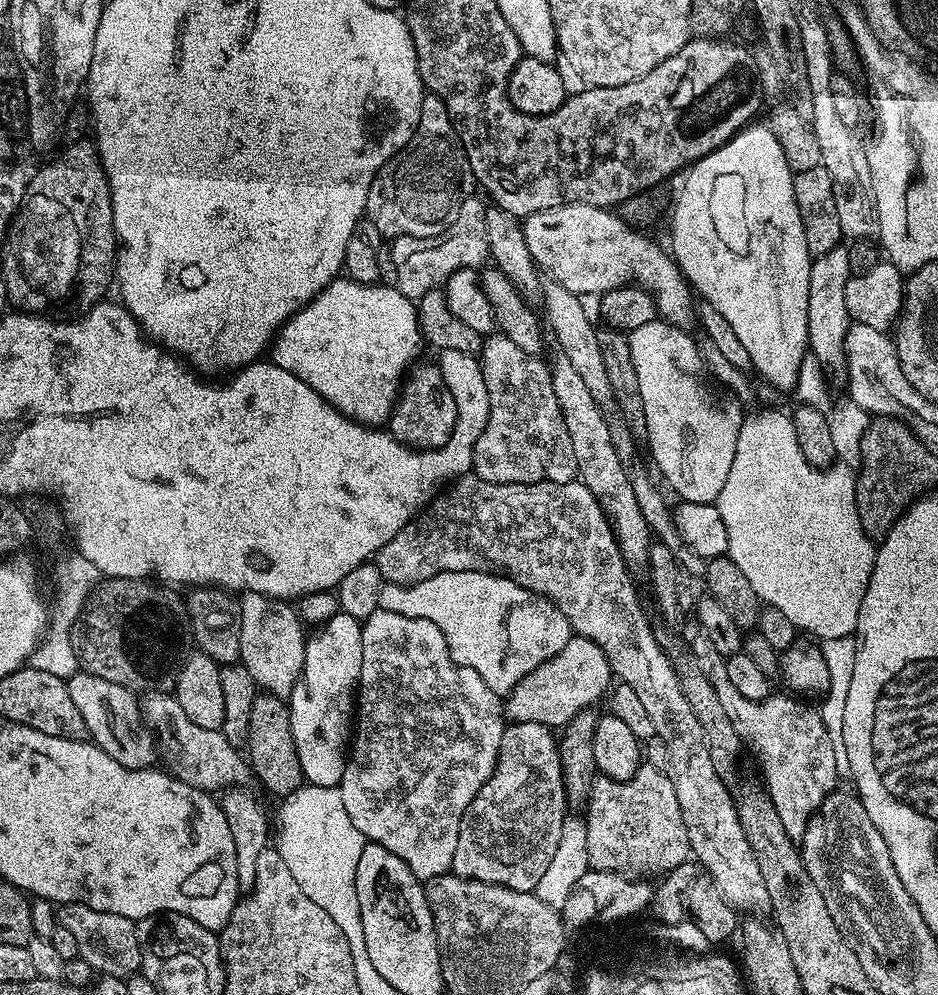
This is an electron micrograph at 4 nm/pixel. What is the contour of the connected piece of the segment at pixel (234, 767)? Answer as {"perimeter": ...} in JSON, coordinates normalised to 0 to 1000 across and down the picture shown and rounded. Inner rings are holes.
{"perimeter":[[[178,695],[157,696],[149,704],[149,715],[152,727],[164,734],[173,764],[179,767],[178,775],[189,784],[213,792],[220,797],[230,798],[236,794],[263,789],[263,784],[270,783],[264,764],[257,759],[252,750],[241,744],[236,733],[220,733],[208,729],[195,717],[187,698]]]}

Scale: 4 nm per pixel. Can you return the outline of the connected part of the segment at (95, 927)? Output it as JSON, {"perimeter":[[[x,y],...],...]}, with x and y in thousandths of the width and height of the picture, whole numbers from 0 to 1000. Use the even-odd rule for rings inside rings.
{"perimeter":[[[90,908],[67,909],[61,914],[61,928],[80,942],[83,962],[93,967],[101,978],[135,984],[154,969],[151,945],[144,926],[126,919],[99,915]]]}

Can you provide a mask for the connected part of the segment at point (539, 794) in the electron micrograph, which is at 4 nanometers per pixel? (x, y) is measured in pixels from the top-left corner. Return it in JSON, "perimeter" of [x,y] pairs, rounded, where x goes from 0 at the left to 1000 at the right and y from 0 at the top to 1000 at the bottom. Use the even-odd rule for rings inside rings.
{"perimeter":[[[574,726],[543,727],[535,738],[531,762],[522,782],[501,806],[488,834],[488,850],[484,850],[482,879],[493,883],[530,888],[545,895],[570,897],[582,870],[591,863],[599,842],[603,821],[601,786],[597,778],[597,754],[590,733]]]}

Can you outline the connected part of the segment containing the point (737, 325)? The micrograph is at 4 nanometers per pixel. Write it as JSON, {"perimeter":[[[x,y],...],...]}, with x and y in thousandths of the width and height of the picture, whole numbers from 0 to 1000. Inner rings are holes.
{"perimeter":[[[802,123],[790,129],[784,137],[773,141],[771,147],[765,151],[753,155],[728,174],[728,177],[730,176],[729,186],[726,187],[725,194],[721,197],[721,206],[716,209],[716,249],[714,248],[714,256],[721,262],[721,266],[725,269],[730,281],[733,282],[733,287],[739,294],[747,303],[761,308],[761,311],[765,312],[765,315],[770,316],[775,324],[778,324],[779,331],[783,332],[788,343],[795,348],[795,353],[800,356],[802,370],[805,373],[810,373],[825,389],[844,392],[849,389],[852,370],[855,368],[859,353],[862,351],[861,292],[864,291],[864,267],[867,258],[861,256],[855,215],[851,211],[851,203],[846,199],[844,168],[838,163],[838,155],[834,151],[829,139],[825,139],[823,130],[819,128],[818,124],[806,124]]]}

